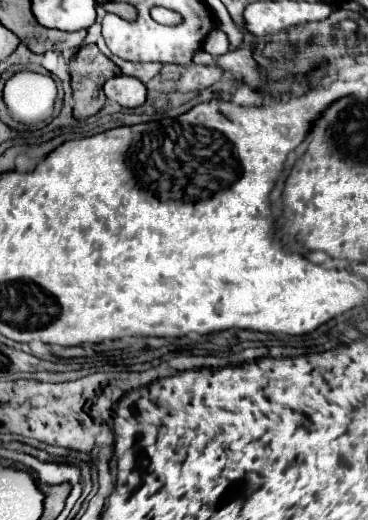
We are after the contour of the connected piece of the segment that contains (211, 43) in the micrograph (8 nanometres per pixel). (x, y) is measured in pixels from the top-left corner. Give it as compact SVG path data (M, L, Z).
M215 26L203 42L203 49L213 56L221 56L229 51L229 40L226 33Z

